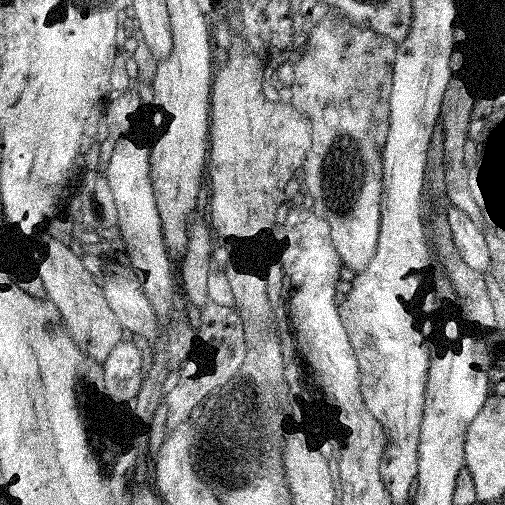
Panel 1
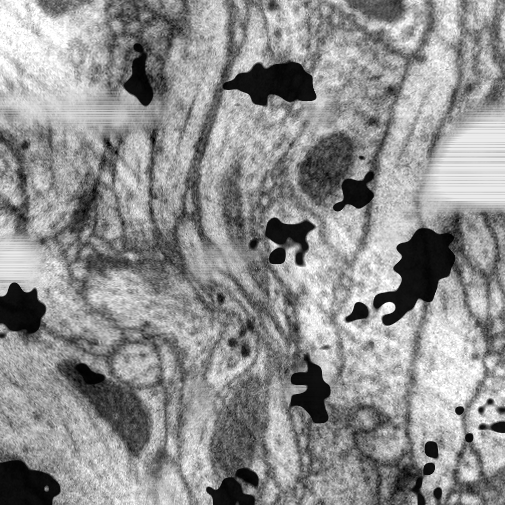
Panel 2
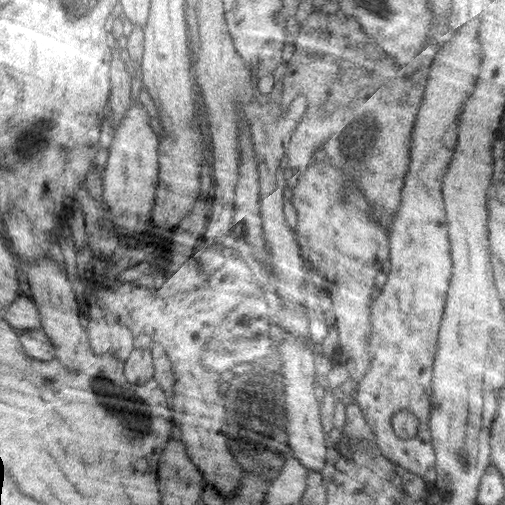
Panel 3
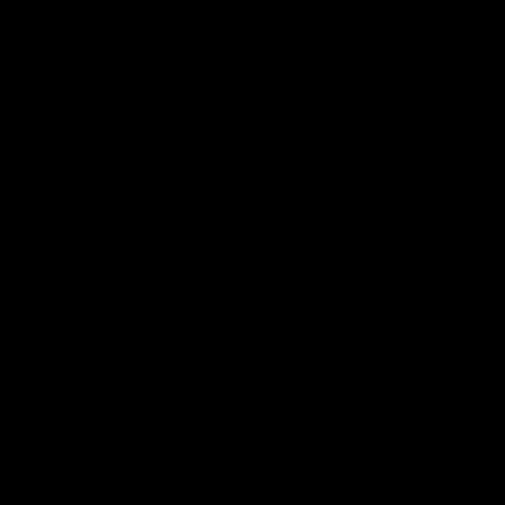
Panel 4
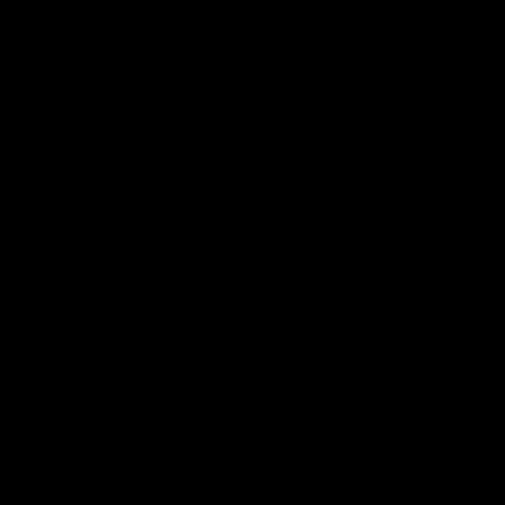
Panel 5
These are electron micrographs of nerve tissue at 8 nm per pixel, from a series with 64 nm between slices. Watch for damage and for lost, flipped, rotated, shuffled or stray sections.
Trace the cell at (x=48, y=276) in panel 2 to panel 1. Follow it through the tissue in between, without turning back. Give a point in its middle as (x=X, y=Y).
(x=96, y=327)

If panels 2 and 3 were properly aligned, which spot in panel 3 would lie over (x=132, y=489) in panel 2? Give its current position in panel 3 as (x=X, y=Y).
(x=133, y=483)

